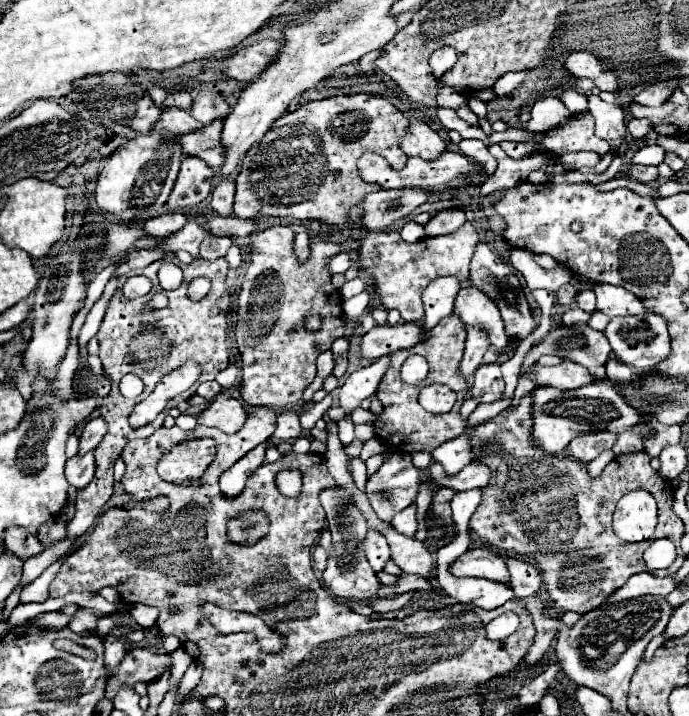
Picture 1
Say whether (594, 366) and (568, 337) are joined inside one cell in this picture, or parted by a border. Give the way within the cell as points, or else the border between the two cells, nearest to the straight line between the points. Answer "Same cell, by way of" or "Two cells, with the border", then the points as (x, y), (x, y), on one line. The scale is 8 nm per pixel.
Same cell, by way of (572, 354)

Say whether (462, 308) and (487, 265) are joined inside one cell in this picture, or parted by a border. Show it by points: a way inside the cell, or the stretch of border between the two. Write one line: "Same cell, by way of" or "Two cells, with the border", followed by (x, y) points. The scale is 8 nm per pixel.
Two cells, with the border (471, 285), (474, 288), (479, 288), (496, 303), (502, 315), (505, 331), (509, 339)

